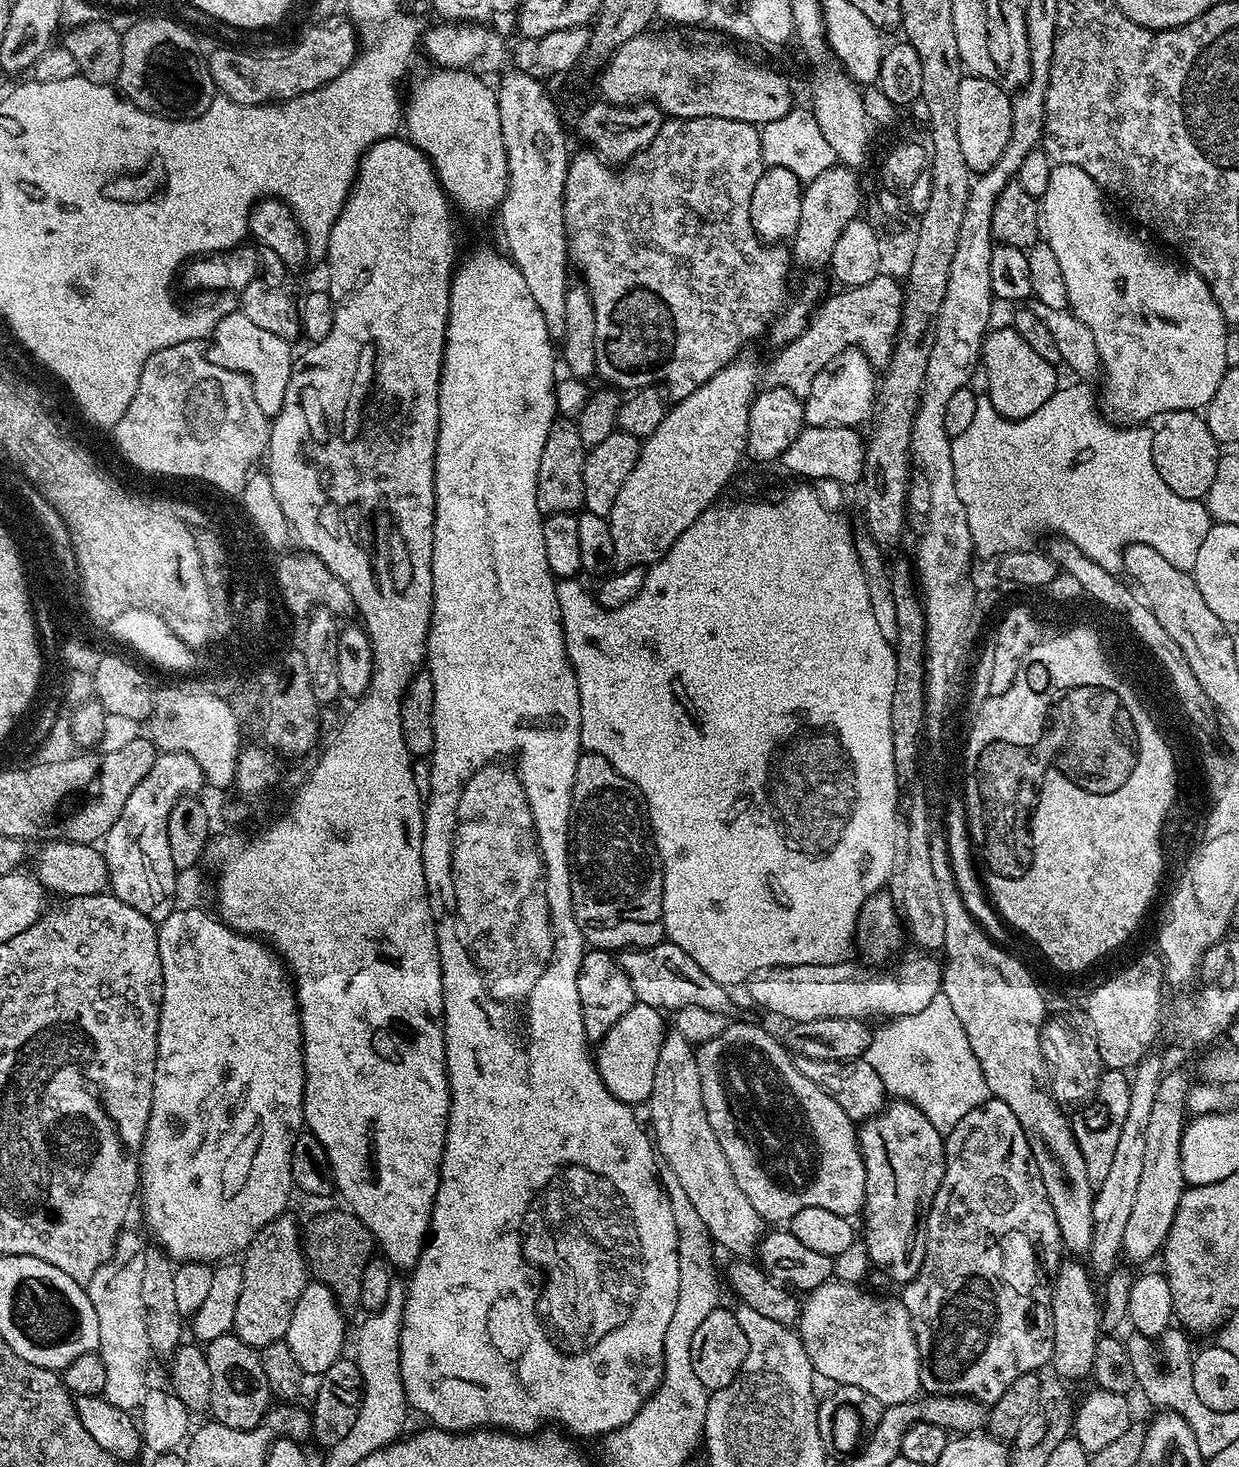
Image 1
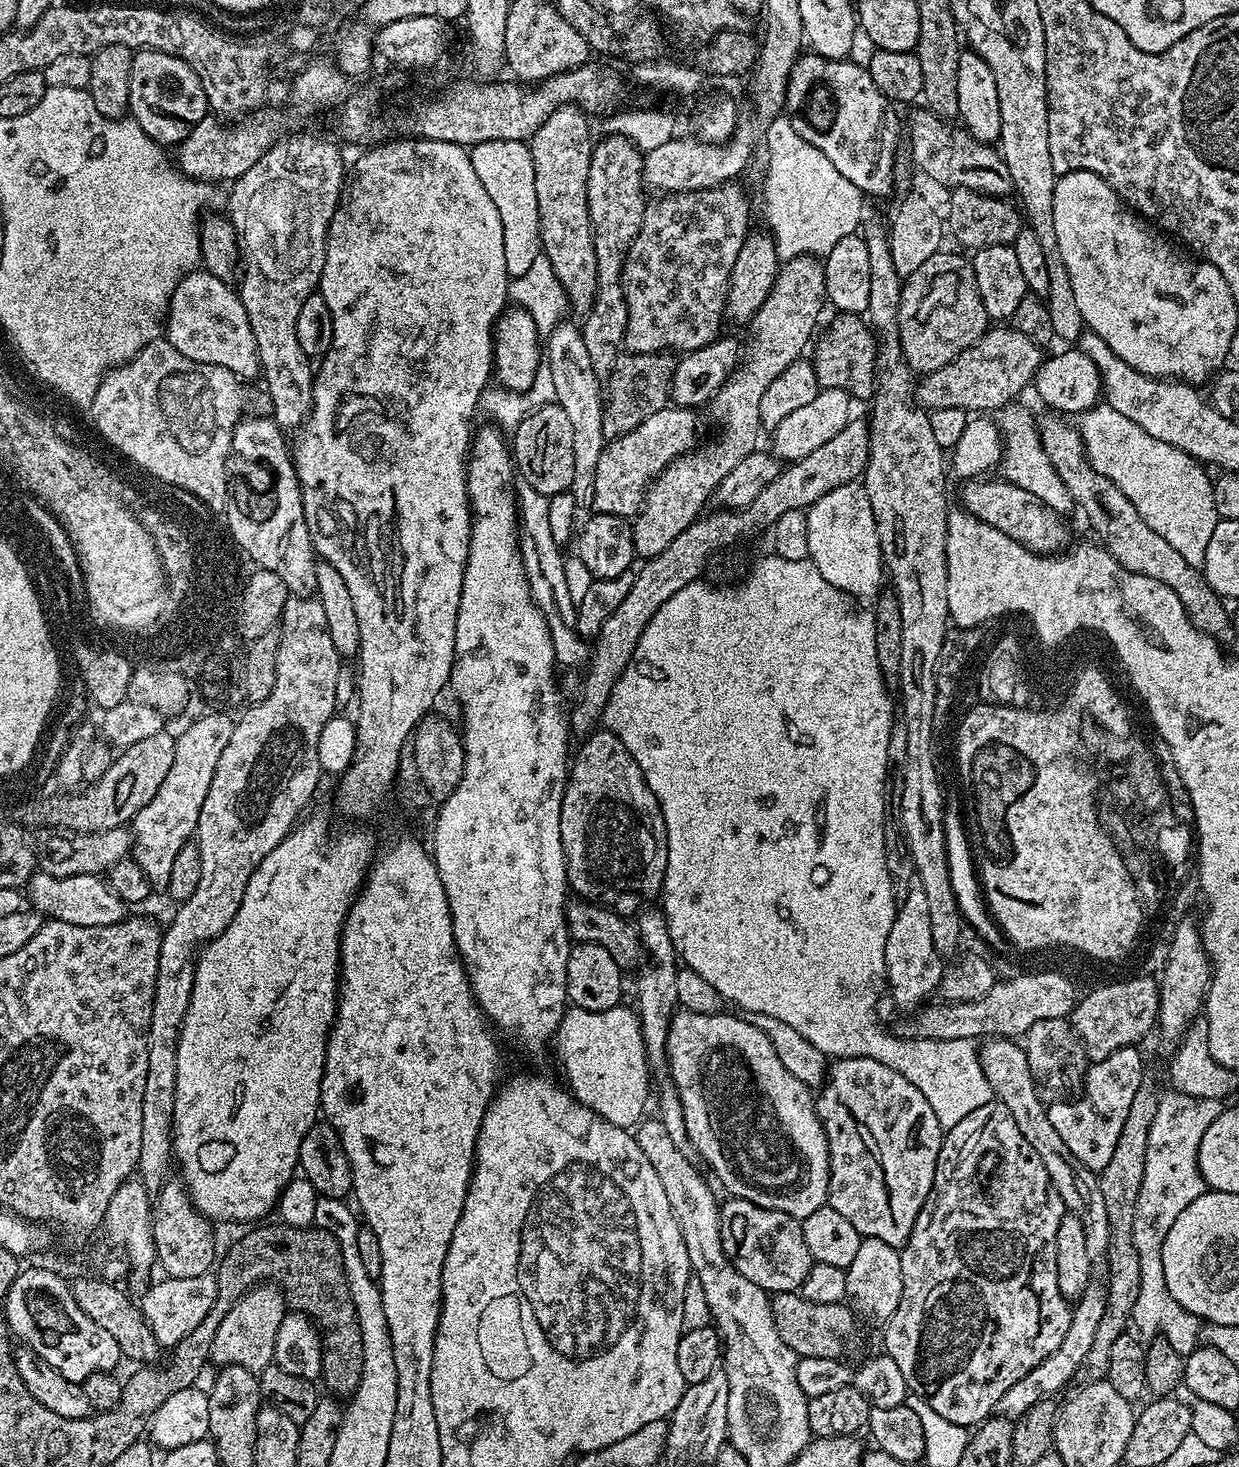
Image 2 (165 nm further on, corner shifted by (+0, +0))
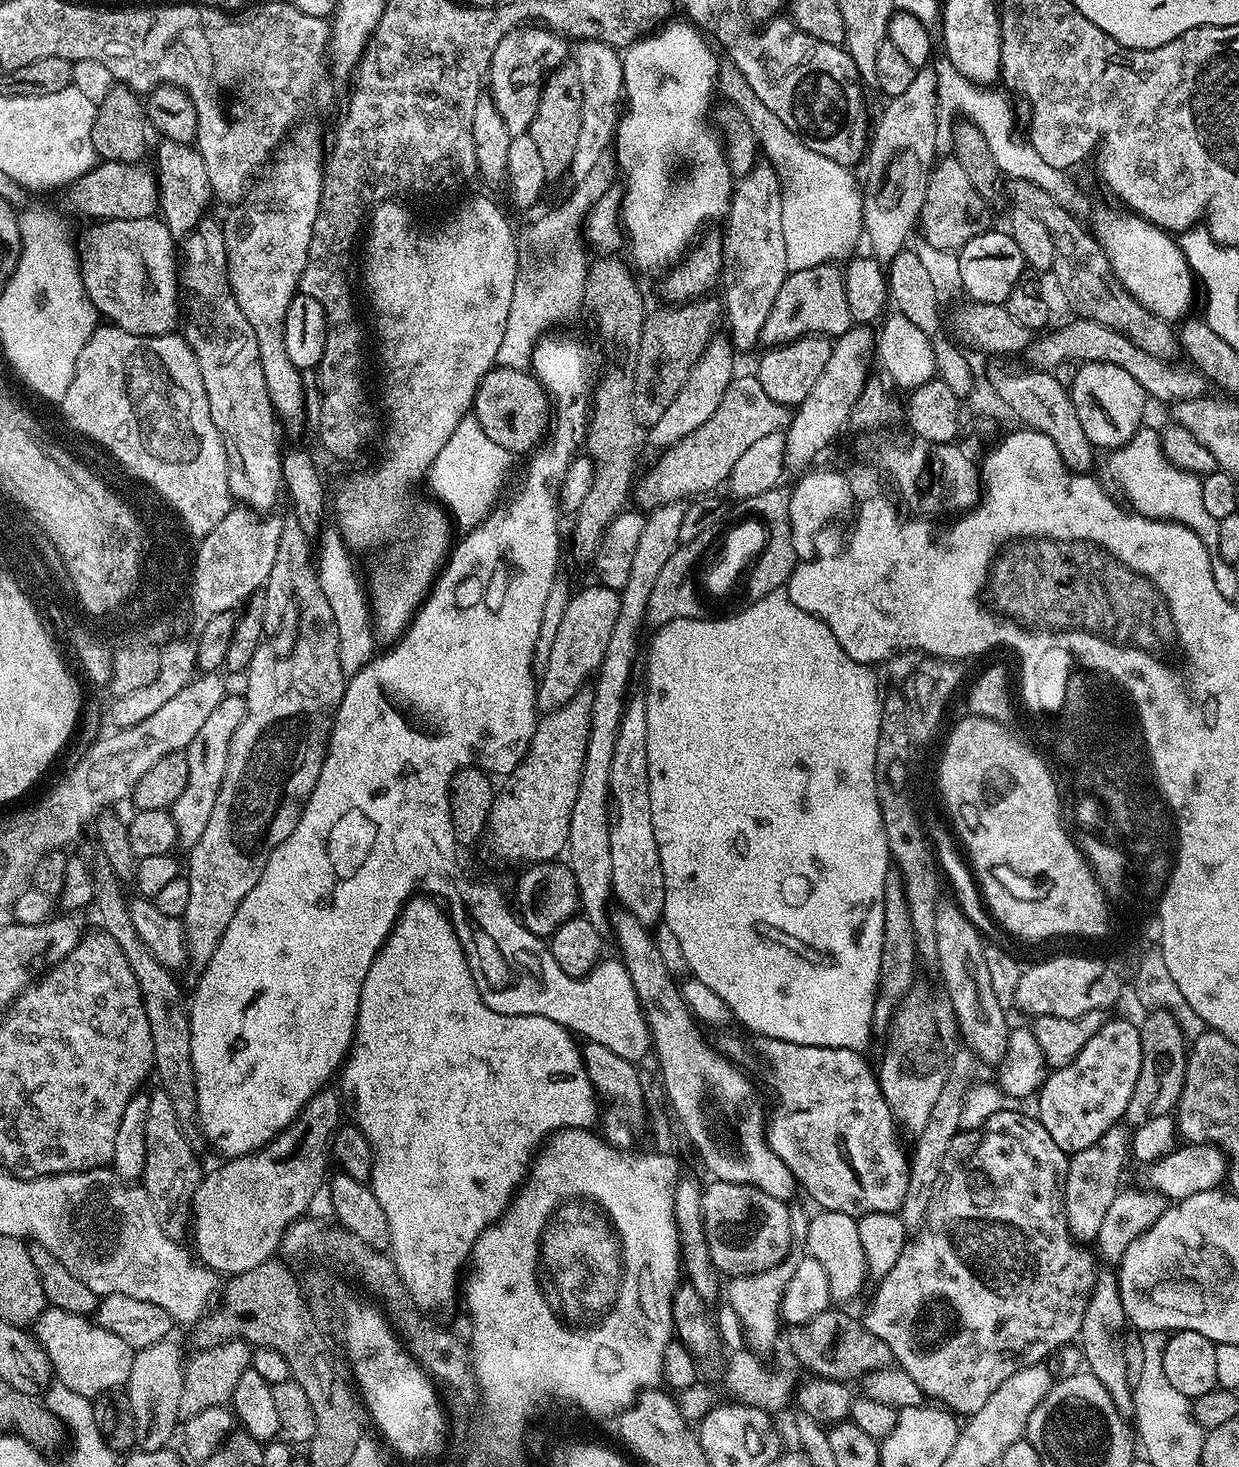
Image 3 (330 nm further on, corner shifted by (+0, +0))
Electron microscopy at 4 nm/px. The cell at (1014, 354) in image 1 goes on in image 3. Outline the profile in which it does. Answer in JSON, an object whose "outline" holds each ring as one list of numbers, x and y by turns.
{"outline":[[1090,362,1081,363,1077,368,1080,369,1075,369,1070,391,1078,422,1082,422,1082,430,1086,430,1086,438,1093,449,1115,450,1130,442,1145,423,1144,388,1138,386,1138,382,1134,382,1134,378,1130,378,1130,374,1117,364]]}

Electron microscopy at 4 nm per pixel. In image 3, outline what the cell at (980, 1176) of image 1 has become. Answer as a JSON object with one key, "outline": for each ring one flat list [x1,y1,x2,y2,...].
{"outline":[[1023,1111,996,1113,990,1117,981,1128,972,1131,961,1130,953,1138,946,1150,944,1165,941,1166,940,1181,928,1210,928,1217,919,1229,916,1241,908,1242,897,1264,883,1279,876,1284,876,1297,868,1308,868,1313,862,1316,862,1323,868,1327,870,1334,886,1346,890,1346,892,1359,918,1386,925,1397,939,1402,945,1409,964,1416,971,1415,986,1402,1006,1378,1010,1378,1020,1368,1029,1368,1032,1364,1047,1361,1047,1356,1057,1350,1071,1345,1079,1337,1082,1318,1086,1314,1086,1306,1090,1302,1092,1287,1096,1281,1098,1265,1097,1257,1087,1252,1087,1247,1081,1246,1072,1238,1072,1231,1066,1222,1064,1209,1064,1187,1068,1173,1069,1153,1063,1152,1046,1134,1046,1130,1035,1115,1023,1116]]}

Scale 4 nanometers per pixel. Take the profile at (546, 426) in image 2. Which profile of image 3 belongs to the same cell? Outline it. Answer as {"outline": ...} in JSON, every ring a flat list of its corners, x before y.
{"outline":[[493,366,480,379,474,415,490,442,513,454,528,454,549,435,550,397,531,371]]}

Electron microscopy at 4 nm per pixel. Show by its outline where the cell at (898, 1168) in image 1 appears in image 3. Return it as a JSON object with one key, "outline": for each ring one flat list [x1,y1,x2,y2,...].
{"outline":[[757,1034,744,1036,726,1037,724,1045,722,1045,722,1051,737,1068,751,1074,761,1085,764,1083,772,1087,772,1092,776,1095,776,1105,773,1106,772,1112,770,1108,770,1115,766,1120,766,1139,770,1150,774,1150,774,1154,778,1154,778,1158,782,1158,782,1162,786,1162,786,1166,791,1170,792,1177,796,1180,797,1185,803,1191,805,1188,808,1191,809,1198,814,1203,820,1204,816,1206,819,1206,826,1212,845,1212,857,1218,876,1211,899,1213,903,1206,903,1198,906,1197,907,1192,910,1156,907,1151,904,1153,904,1148,900,1145,901,1133,898,1131,896,1120,892,1117,890,1106,884,1101,884,1095,880,1089,880,1081,877,1073,874,1071,874,1068,871,1068,860,1057,863,1055,855,1048,802,1046,794,1042,782,1042,778,1038,770,1038,769,1036,760,1036]]}

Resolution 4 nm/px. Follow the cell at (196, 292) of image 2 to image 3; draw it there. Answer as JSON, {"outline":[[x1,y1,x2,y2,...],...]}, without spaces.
{"outline":[[156,216,102,220,91,225,82,244,80,277,90,302,109,325,139,336,167,336,182,316,178,244]]}

